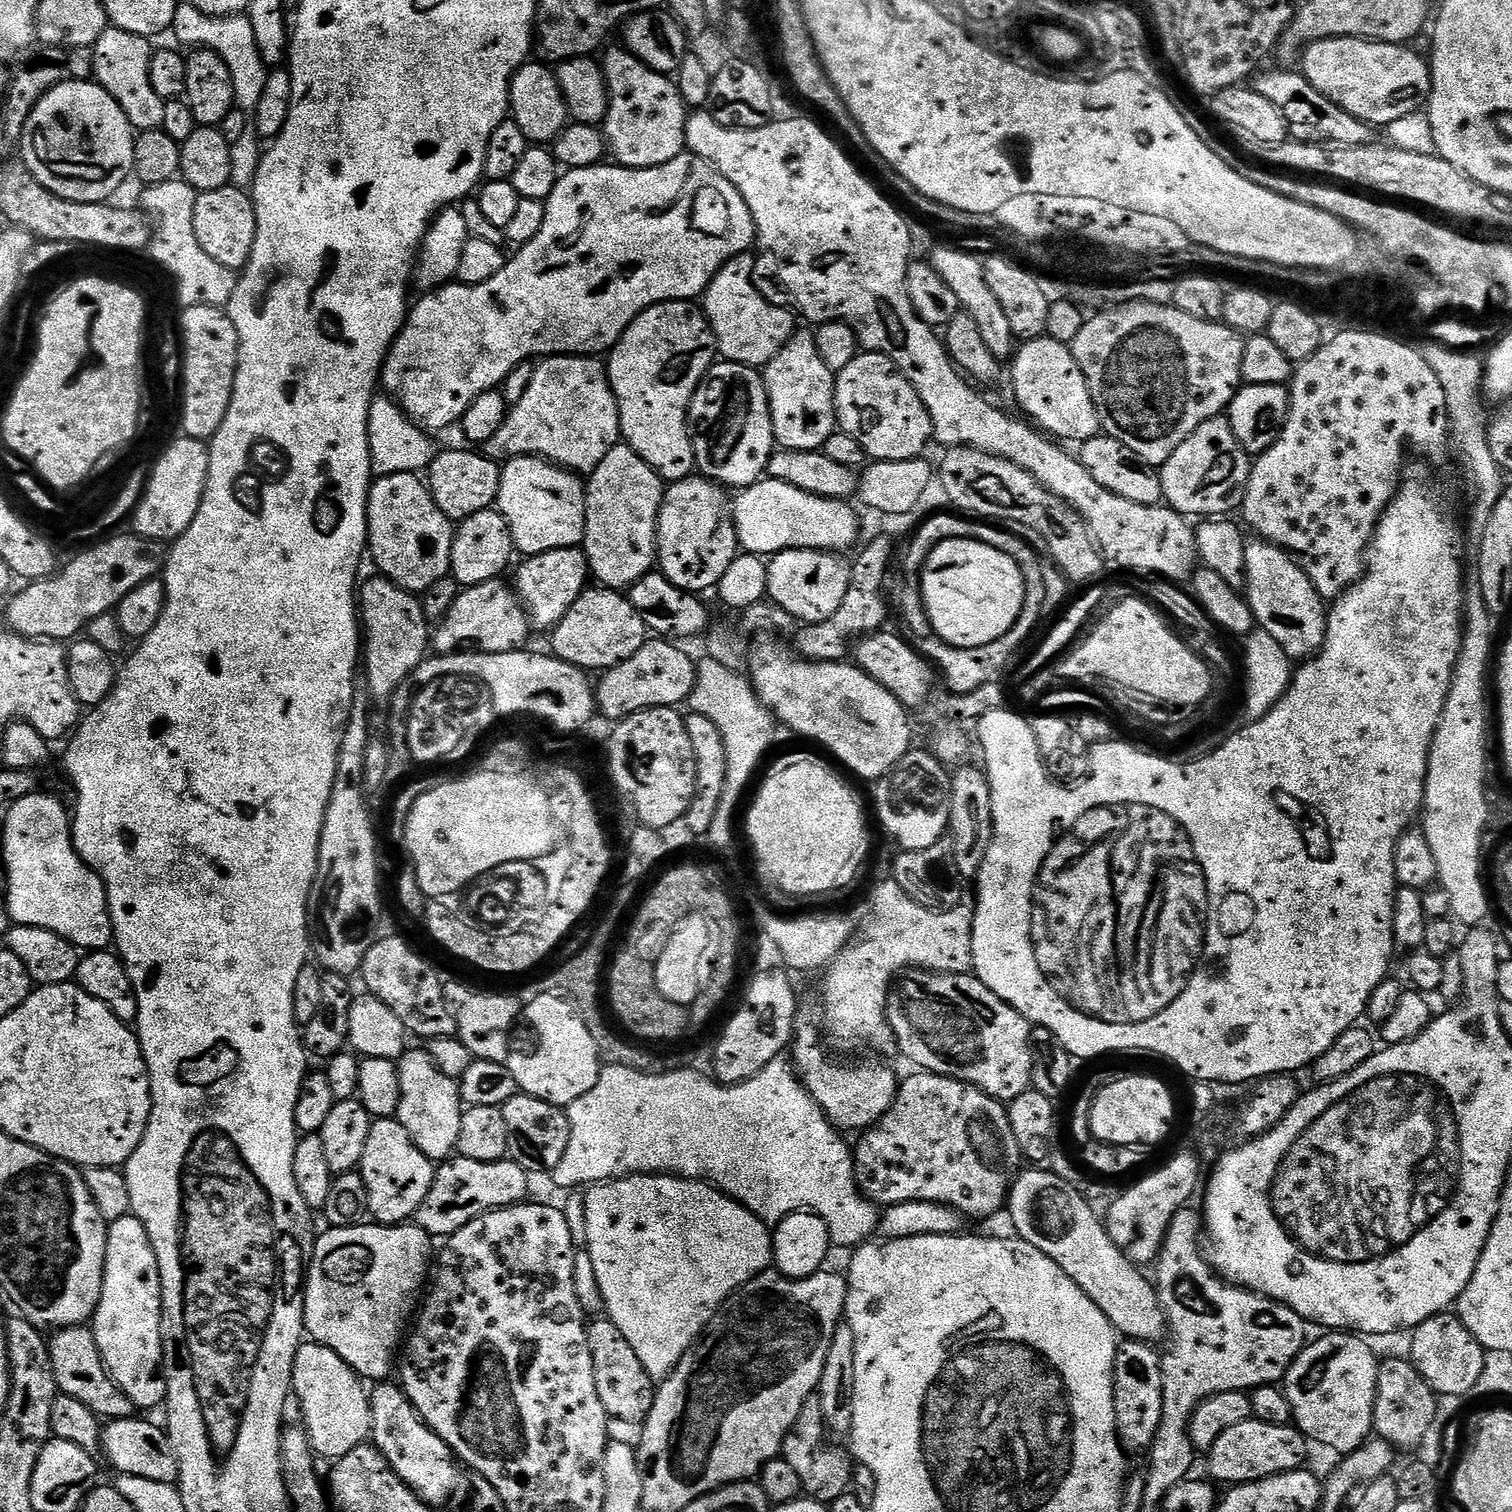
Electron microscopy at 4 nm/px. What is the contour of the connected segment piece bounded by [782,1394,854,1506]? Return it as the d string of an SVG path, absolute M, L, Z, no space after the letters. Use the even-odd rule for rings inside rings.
M813 1394L804 1403L794 1426L790 1426L786 1434L782 1458L790 1462L790 1466L797 1471L803 1495L830 1506L839 1496L851 1489L854 1460L847 1447L831 1448L824 1441L824 1436L826 1437L826 1429L820 1398L819 1395Z

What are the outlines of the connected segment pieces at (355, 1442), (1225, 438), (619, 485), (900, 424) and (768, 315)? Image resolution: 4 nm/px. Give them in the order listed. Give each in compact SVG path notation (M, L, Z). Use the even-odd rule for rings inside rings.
M315 1342L301 1343L294 1358L292 1390L304 1411L303 1427L308 1429L312 1450L317 1457L335 1462L350 1450L365 1443L372 1435L372 1402L365 1385L354 1369L326 1346Z
M1219 415L1202 422L1166 463L1159 465L1163 503L1185 518L1224 518L1244 503L1246 486L1252 473L1253 461L1249 453L1234 438L1230 422Z
M621 442L615 444L610 450L610 454L606 454L606 458L602 458L602 462L596 467L586 480L586 530L584 531L583 549L588 559L588 570L593 577L596 576L601 585L605 588L614 588L617 590L627 590L641 580L643 576L653 571L658 564L658 553L656 551L656 527L658 526L658 518L660 517L660 507L664 501L664 490L666 484L661 480L660 475L651 468L651 466L642 459L633 448Z
M864 350L854 358L854 362L850 362L850 366L835 373L835 378L836 419L839 431L858 438L858 442L862 442L873 461L915 460L925 455L933 439L930 414L914 386L900 373L892 359L877 352Z
M751 251L743 252L730 262L726 262L726 266L722 266L722 270L718 270L718 274L704 292L702 307L716 335L716 347L719 355L729 364L741 364L747 368L760 370L774 359L778 350L782 350L782 346L786 346L788 339L797 331L798 325L796 325L797 317L795 315L792 317L786 309L771 304L756 289L756 280L752 277L756 272L756 260L752 255Z

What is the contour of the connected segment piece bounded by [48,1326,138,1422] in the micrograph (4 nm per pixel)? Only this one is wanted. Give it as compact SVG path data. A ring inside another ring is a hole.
M91 1327L59 1329L51 1337L48 1349L56 1387L63 1395L78 1398L78 1402L82 1402L82 1406L89 1408L104 1422L125 1420L137 1415L136 1404L130 1402L130 1398L126 1398L126 1394L113 1382L112 1376L108 1373Z

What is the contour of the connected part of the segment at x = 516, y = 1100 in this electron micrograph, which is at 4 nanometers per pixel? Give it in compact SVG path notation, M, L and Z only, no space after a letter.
M518 1094L505 1102L503 1110L508 1135L508 1156L513 1162L521 1164L527 1173L551 1172L558 1166L558 1162L562 1162L566 1146L570 1146L570 1122L565 1109L533 1096Z

